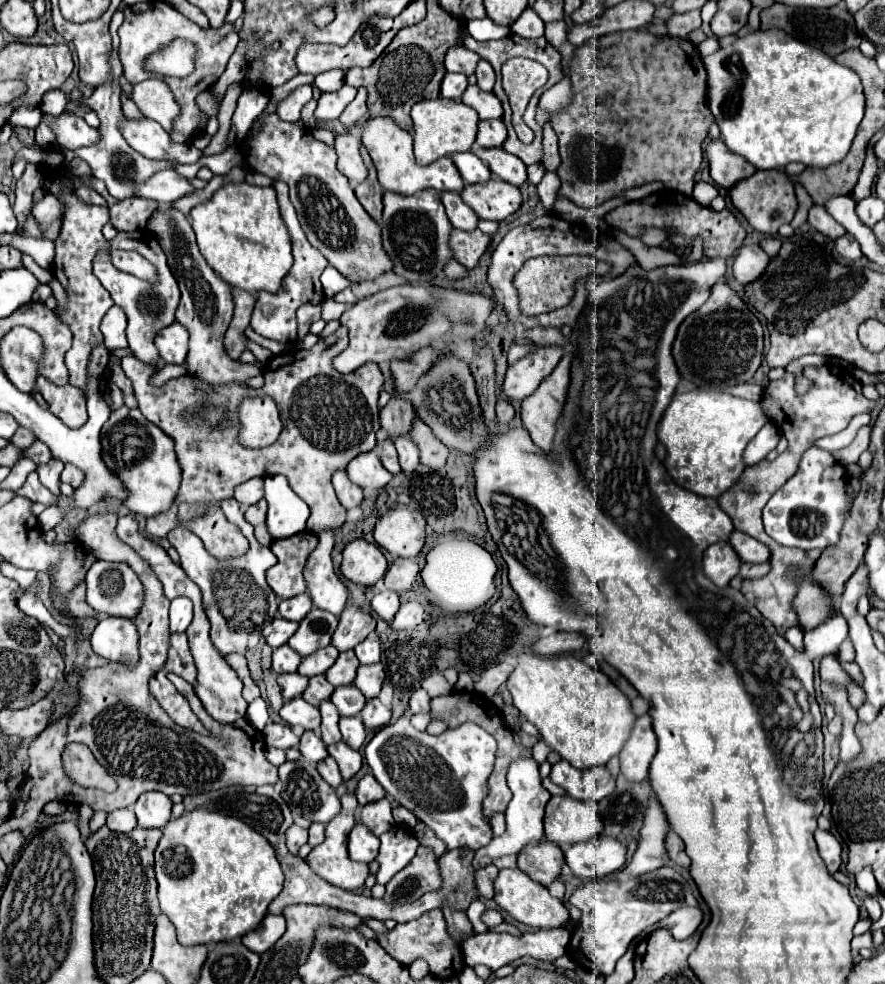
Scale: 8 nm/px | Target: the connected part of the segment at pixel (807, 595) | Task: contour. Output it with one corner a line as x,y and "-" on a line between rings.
810,580
804,582
804,586
798,590
796,598
798,598
796,610
800,616
800,628
802,630
810,630
828,618
830,600
828,600
826,592
820,590
816,584
812,584

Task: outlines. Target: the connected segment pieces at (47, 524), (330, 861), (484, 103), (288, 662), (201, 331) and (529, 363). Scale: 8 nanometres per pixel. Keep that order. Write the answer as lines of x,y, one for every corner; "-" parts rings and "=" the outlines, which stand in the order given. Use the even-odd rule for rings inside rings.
48,506
40,516
38,516
38,524
40,530
52,530
60,520
64,518
64,510
60,506
=
344,794
340,798
342,802
342,810
336,818
332,818
326,826
326,840
322,844
318,844
316,848
312,848
312,852
306,856
306,862
310,864
310,868
320,876
324,878
326,882
338,886
338,888
344,888
344,890
350,890
350,892
356,892
364,886
364,880
370,876
370,868
368,864
362,864
362,862
354,862
348,854
348,834
352,830
352,826
356,824
354,820
354,812
358,808
358,802
356,802
356,796
354,794
=
468,86
466,92
462,94
462,102
472,106
480,120
490,120
490,118
502,118
502,104
492,92
484,92
478,86
=
284,644
284,646
276,648
272,654
272,670
278,674
296,672
300,660
302,660
302,656
296,650
292,650
288,644
=
158,208
148,222
148,230
156,236
164,254
168,256
168,266
172,274
176,276
180,292
182,292
182,300
176,310
176,320
190,334
186,376
202,382
204,384
202,390
206,392
206,390
212,390
216,386
224,386
230,382
238,382
244,386
248,378
262,374
262,366
232,360
224,350
224,332
230,324
232,310
234,310
230,286
224,280
220,280
220,276
216,276
216,272
206,264
204,256
198,252
196,236
190,226
190,220
178,210
=
544,346
534,354
518,360
516,364
508,366
506,380
504,380
504,396
510,402
522,402
526,396
534,394
538,384
552,374
554,366
562,356
562,348
558,346

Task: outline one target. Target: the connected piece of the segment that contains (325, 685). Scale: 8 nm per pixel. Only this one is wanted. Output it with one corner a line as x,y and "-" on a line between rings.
320,674
320,676
312,676
312,678
310,678
310,684
308,684
308,688
304,690
302,698
304,698
306,702
318,706
322,700
330,698
332,692
334,692
334,686
330,686
330,682
326,680
326,676

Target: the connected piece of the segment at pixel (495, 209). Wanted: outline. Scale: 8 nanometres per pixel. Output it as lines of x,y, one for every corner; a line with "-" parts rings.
490,178
482,184
472,184
462,190
462,200
482,220
504,220
520,208
520,190
498,178

